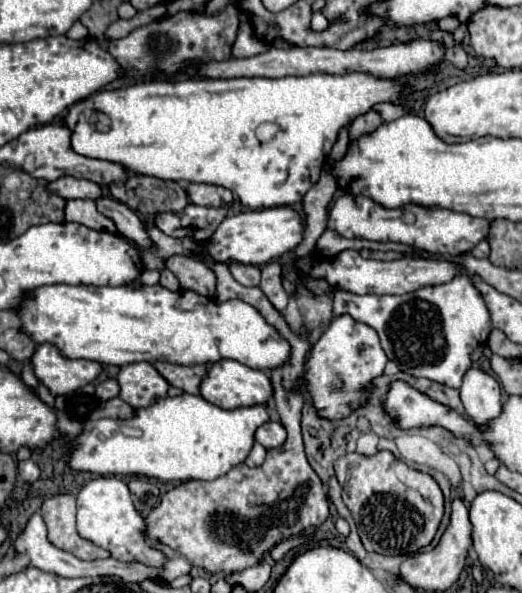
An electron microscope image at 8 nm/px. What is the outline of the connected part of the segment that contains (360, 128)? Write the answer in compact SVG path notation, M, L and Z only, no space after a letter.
M369 110L369 112L365 112L363 116L357 116L357 118L353 120L353 124L351 124L351 132L349 132L351 140L355 140L355 138L359 138L359 136L363 136L363 134L373 132L381 122L383 122L383 120L381 120L381 114L379 114L377 110Z

